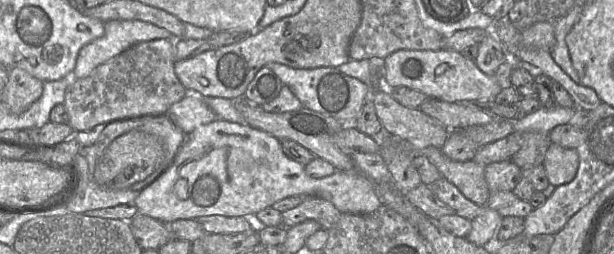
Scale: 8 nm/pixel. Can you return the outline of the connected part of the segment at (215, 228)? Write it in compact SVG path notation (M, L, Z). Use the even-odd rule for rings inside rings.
M208 216L196 219L199 222L201 231L205 235L237 235L246 232L259 233L265 228L255 217L225 217L225 216Z

